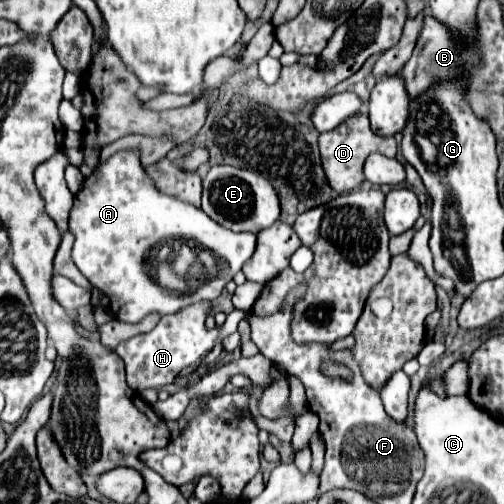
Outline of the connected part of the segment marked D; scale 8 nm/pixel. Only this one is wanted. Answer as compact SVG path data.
M362 114L360 116L354 116L354 118L348 118L346 122L342 122L342 126L338 126L338 128L326 132L326 134L320 134L318 144L320 144L320 156L322 156L324 172L328 176L330 186L336 192L354 190L354 188L358 188L364 182L362 166L364 166L364 160L368 158L368 154L382 152L384 156L394 158L396 156L396 150L398 150L396 140L394 138L380 138L380 136L376 136L370 130L368 116L362 116Z

